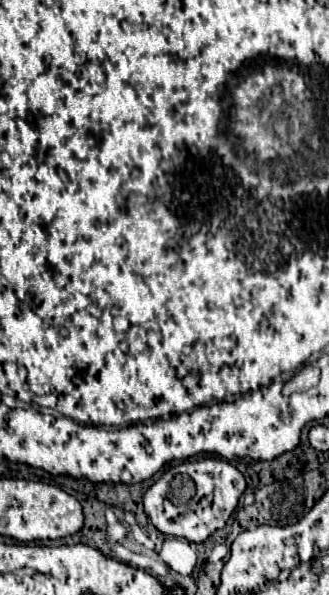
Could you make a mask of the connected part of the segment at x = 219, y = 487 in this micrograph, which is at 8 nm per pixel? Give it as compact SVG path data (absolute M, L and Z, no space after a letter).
M203 458L203 460L187 460L177 466L171 466L143 496L145 514L153 522L153 526L167 536L181 536L189 542L203 542L215 530L223 528L227 518L233 514L239 496L245 490L243 474L225 460L219 458Z

